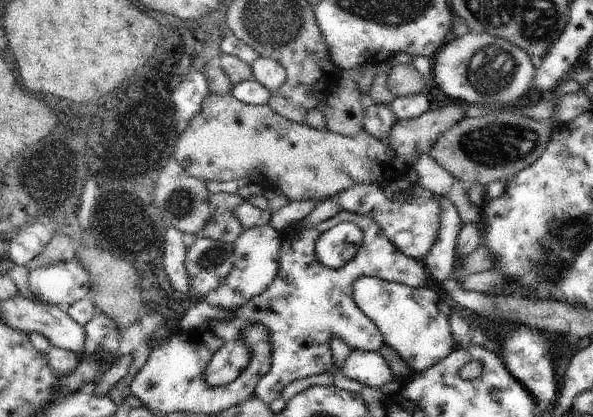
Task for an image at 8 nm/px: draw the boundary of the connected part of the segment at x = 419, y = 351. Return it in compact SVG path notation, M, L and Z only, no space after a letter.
M361 278L353 284L353 300L357 308L377 326L383 342L393 348L415 374L439 364L455 350L449 324L453 310L449 310L445 300L429 288L411 288L379 278Z

